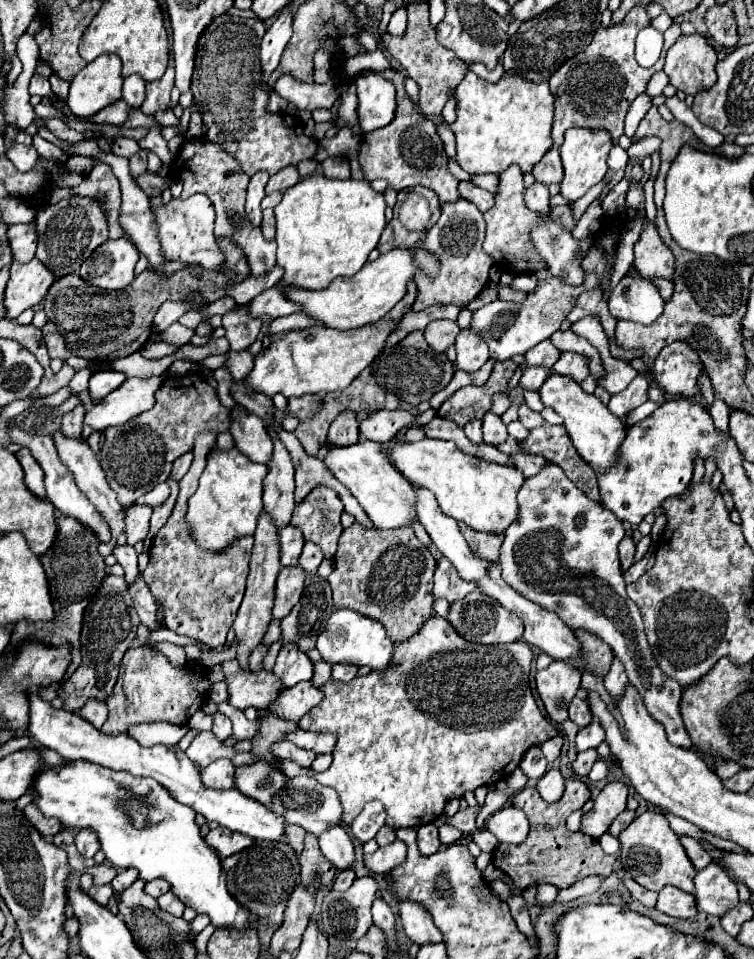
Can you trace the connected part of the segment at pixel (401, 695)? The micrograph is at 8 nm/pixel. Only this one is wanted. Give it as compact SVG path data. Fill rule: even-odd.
M434 615L420 627L420 633L416 633L416 637L410 637L408 641L398 641L396 643L392 663L398 663L398 669L402 671L402 679L398 683L388 685L384 681L384 677L380 673L376 673L376 671L368 673L366 677L354 677L350 683L328 681L326 685L320 687L320 691L324 693L320 705L316 705L316 709L310 709L298 723L306 731L332 731L332 733L338 735L338 743L336 743L334 753L332 753L334 761L324 773L316 775L316 779L322 785L328 785L328 787L336 789L336 793L338 793L338 797L342 801L342 809L344 809L342 811L342 821L346 825L350 825L354 821L354 817L362 811L366 801L374 801L374 799L378 799L378 801L382 801L386 805L386 813L388 813L386 825L392 827L394 831L400 829L400 827L420 827L424 823L432 823L444 811L444 805L446 805L450 795L464 795L466 791L474 791L480 785L494 785L498 781L504 781L514 771L514 767L520 765L524 753L532 745L542 745L544 741L548 741L550 737L560 733L556 725L548 723L548 719L542 717L542 713L540 713L540 709L536 705L536 699L534 699L534 695L530 691L528 675L530 675L530 665L532 665L532 651L524 641L516 641L516 643L508 643L508 645L472 643L472 641L462 639L446 619Z

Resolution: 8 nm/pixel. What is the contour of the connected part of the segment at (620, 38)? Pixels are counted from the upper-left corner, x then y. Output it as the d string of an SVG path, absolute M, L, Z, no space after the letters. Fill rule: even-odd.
M642 5L634 7L624 23L612 27L600 27L592 39L592 43L580 55L568 59L552 77L550 91L556 99L556 115L552 125L552 141L554 147L562 145L566 129L572 127L592 127L592 129L608 129L614 143L618 143L624 133L624 117L630 103L646 91L650 77L664 67L664 55L650 69L642 69L634 59L634 39L636 35L650 25L650 17Z

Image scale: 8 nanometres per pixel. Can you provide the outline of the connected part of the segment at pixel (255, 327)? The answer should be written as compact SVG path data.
M242 305L236 311L226 313L222 325L226 329L226 339L230 341L230 349L232 351L246 351L256 341L262 321L250 317L246 305Z

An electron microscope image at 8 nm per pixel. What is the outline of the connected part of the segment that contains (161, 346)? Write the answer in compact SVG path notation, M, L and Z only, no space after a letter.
M148 341L139 350L139 353L146 359L154 360L172 354L179 348L180 347L176 347L175 345L168 345L167 343L162 343L161 341L156 342Z

